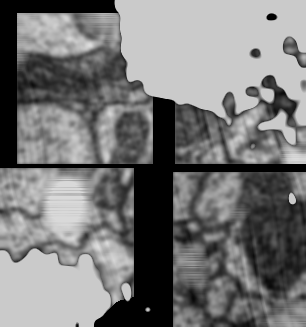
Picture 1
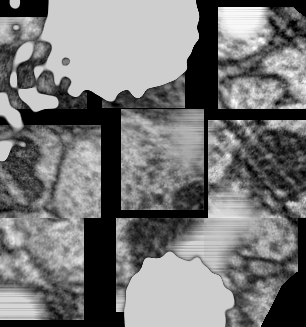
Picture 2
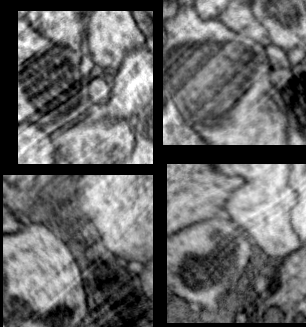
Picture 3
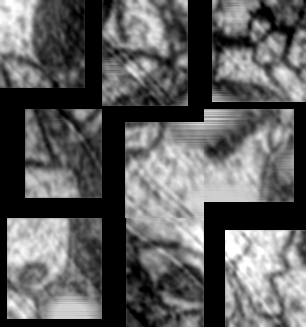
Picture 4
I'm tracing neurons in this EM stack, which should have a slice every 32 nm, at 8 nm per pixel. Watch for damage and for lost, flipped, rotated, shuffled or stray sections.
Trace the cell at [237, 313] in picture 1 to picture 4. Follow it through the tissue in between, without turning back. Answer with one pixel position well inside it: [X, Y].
[287, 77]

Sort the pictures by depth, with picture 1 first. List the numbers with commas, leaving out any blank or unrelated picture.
1, 2, 3, 4

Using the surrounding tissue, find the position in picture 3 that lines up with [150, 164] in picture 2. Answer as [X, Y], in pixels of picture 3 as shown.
[137, 186]

